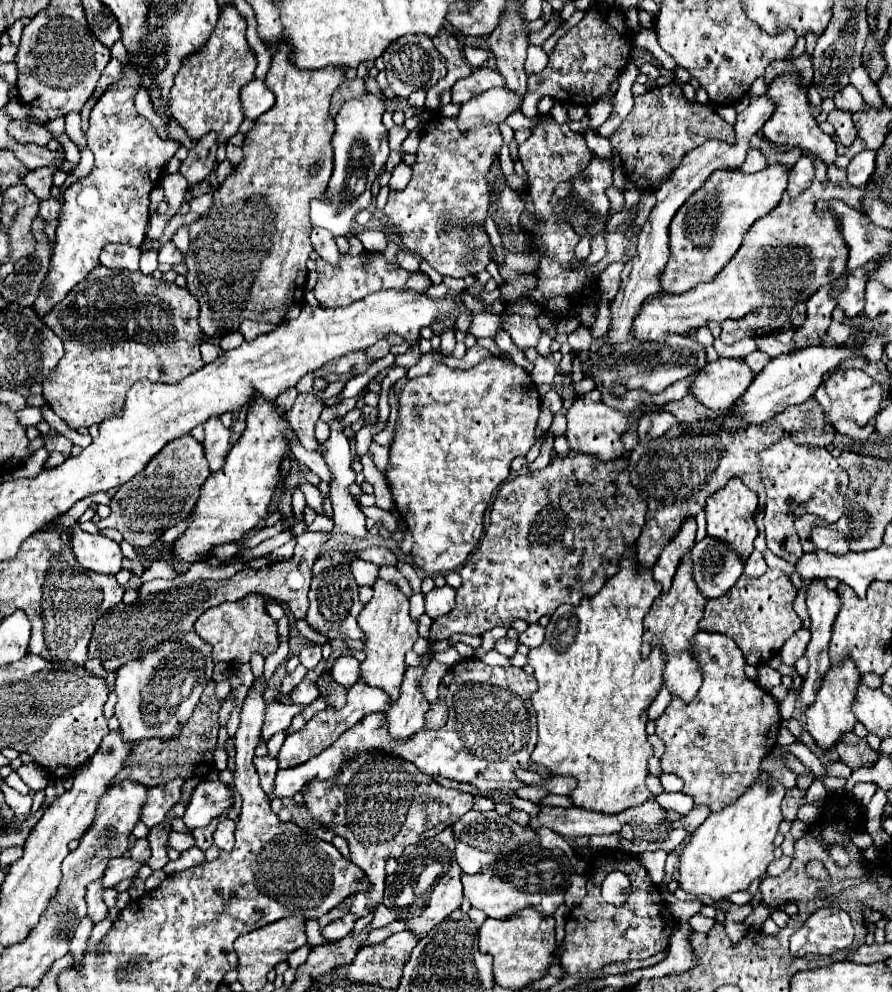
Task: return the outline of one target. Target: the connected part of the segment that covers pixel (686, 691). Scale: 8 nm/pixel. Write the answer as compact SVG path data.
M690 551L680 559L676 569L676 577L672 581L672 589L656 597L650 613L644 617L644 645L660 645L668 653L668 663L664 669L664 685L672 695L678 695L684 703L692 701L702 683L700 665L692 653L692 637L698 633L698 621L702 619L706 605L706 597L696 589L696 581L692 579L692 559Z

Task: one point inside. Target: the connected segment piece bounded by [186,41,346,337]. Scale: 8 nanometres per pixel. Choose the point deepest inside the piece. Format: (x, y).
(247, 260)

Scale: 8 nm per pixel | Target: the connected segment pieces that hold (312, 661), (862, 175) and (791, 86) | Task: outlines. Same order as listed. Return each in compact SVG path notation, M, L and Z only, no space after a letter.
M304 645L302 651L300 651L300 655L298 655L298 659L300 659L300 663L306 669L314 669L320 663L320 659L322 659L320 645Z
M864 149L860 151L848 165L846 173L848 173L848 183L854 185L854 187L864 187L866 181L870 179L872 171L874 171L874 157L876 153L872 153L870 149Z
M780 73L778 77L774 77L774 81L768 85L766 97L770 101L774 101L774 113L768 119L768 123L764 123L762 133L772 141L772 143L786 143L786 145L796 145L802 151L814 151L820 155L820 159L828 165L834 163L836 159L836 143L820 131L810 107L808 107L808 97L806 97L806 89L804 85L800 85L800 77L796 77L796 73Z

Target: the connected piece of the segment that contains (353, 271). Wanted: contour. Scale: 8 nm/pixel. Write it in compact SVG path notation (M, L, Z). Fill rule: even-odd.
M364 251L358 256L340 255L340 265L332 267L328 262L318 257L316 259L316 272L318 283L314 287L314 295L320 301L320 305L328 307L346 307L354 301L364 299L366 295L382 289L414 289L414 291L426 291L432 287L432 279L424 273L412 273L404 271L396 263L388 263L382 253Z

